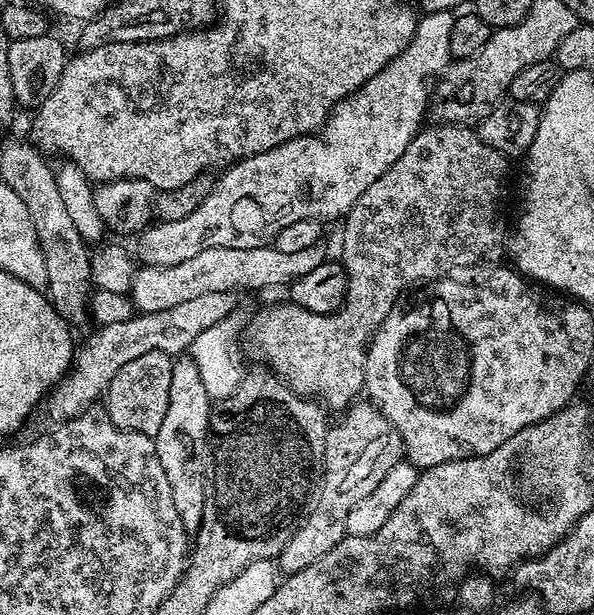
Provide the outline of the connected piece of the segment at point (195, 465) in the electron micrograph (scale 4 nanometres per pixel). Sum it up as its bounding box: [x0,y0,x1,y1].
[154,354,214,534]

